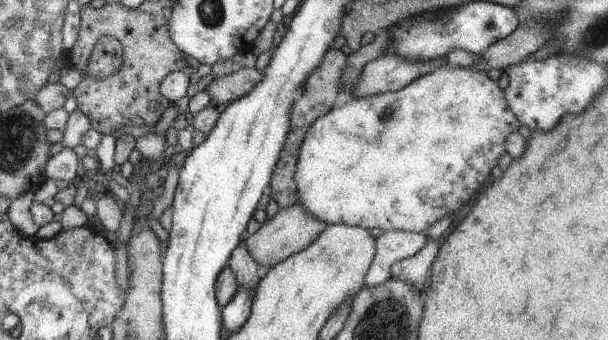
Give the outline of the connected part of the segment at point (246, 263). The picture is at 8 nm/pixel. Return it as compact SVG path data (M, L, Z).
M244 240L238 243L238 247L232 251L230 259L227 265L230 265L230 269L236 275L236 283L239 287L246 287L250 291L254 291L254 287L257 287L259 281L265 277L269 268L258 265L252 255L248 253Z

